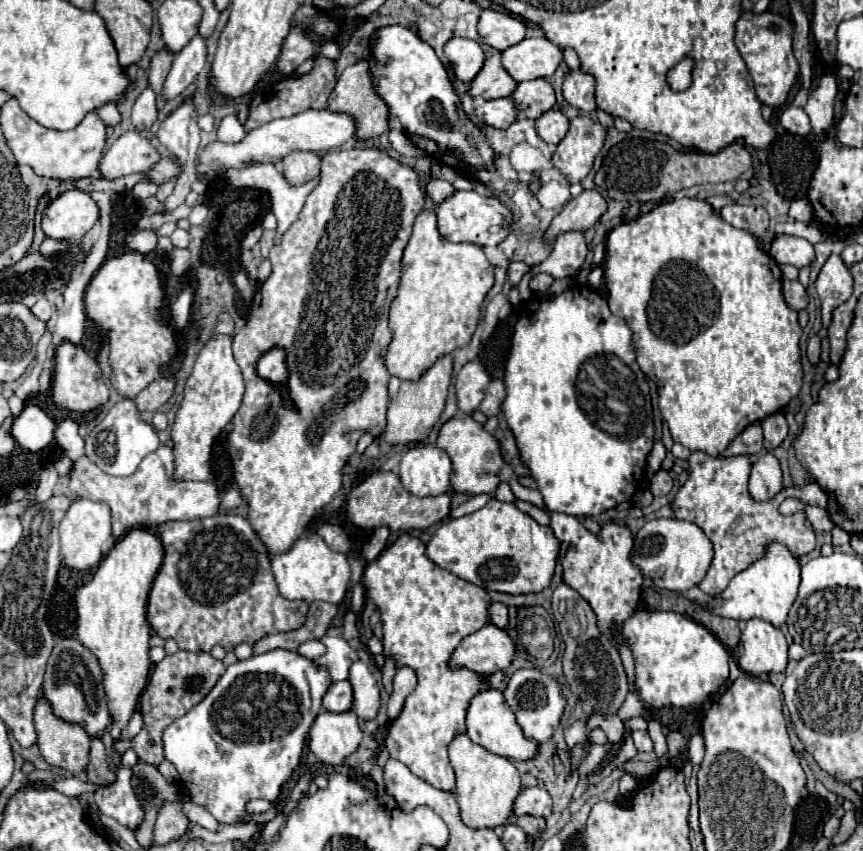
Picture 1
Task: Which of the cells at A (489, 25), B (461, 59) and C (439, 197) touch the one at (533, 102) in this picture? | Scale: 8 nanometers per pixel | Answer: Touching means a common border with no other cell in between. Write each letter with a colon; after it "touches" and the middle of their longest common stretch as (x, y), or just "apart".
A: apart
B: apart
C: apart

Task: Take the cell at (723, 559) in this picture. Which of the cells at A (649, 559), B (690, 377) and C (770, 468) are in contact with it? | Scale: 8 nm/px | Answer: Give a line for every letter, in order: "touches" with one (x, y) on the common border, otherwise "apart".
A: touches (705, 536)
B: touches (705, 453)
C: touches (751, 496)

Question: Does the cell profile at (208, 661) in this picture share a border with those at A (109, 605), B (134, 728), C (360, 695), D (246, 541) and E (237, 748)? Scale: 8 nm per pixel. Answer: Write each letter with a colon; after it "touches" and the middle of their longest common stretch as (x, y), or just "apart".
A: touches (145, 686)
B: touches (142, 724)
C: apart
D: touches (194, 651)
E: touches (187, 712)

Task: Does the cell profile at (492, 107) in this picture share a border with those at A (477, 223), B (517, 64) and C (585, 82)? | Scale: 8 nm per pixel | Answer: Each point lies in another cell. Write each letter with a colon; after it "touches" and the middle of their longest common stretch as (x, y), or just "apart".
A: apart
B: apart
C: apart

